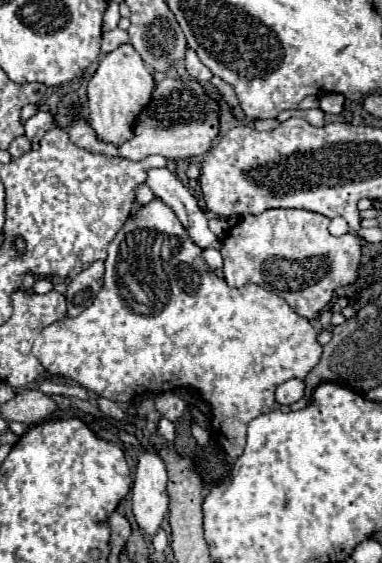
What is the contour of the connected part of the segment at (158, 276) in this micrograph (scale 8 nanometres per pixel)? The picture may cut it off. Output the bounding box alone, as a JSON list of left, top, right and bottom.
[34,198,322,458]

